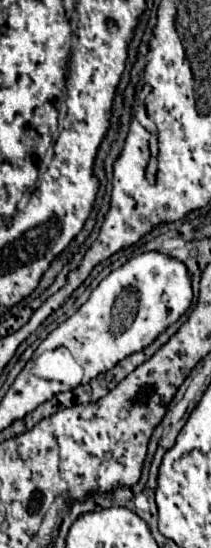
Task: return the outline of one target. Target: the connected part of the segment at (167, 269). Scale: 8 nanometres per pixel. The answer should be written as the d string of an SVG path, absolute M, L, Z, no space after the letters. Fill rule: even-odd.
M145 252L139 254L135 258L131 258L127 264L123 264L121 268L113 270L89 296L89 300L63 324L59 324L35 350L35 354L41 354L45 350L55 350L59 346L65 348L73 348L73 350L81 350L77 352L85 376L83 376L83 384L91 382L93 378L97 378L97 374L103 374L105 370L111 370L117 362L121 362L121 358L127 358L129 354L135 354L143 348L147 348L169 324L173 324L191 304L193 298L193 290L191 290L191 280L187 276L187 268L183 262L169 258L165 254L159 252ZM111 324L121 324L121 332L113 334L111 332Z

